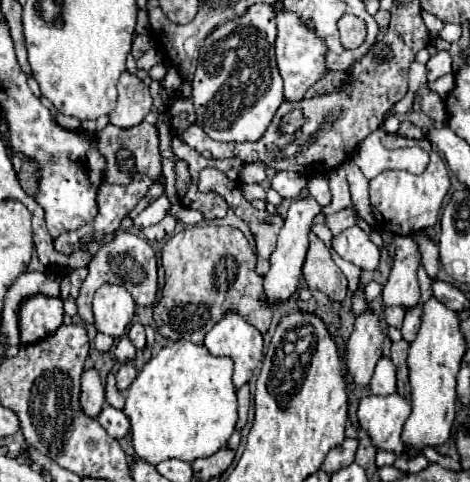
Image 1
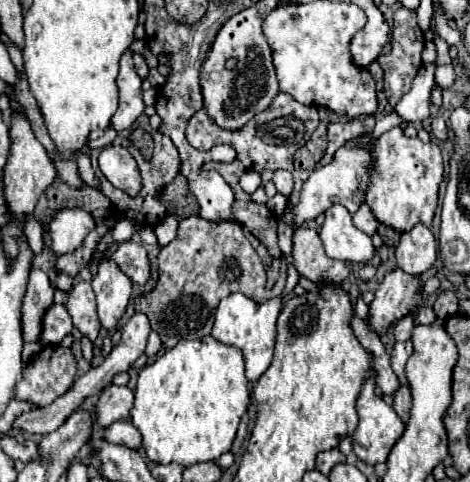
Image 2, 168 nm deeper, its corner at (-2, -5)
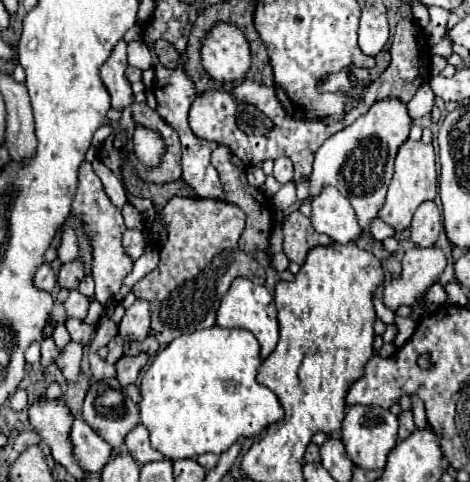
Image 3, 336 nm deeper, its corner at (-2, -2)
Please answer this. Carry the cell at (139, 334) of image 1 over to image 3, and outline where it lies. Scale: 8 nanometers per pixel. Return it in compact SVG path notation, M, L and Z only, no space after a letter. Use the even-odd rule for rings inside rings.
M137 299L123 315L119 323L119 335L123 341L143 341L149 335L149 303Z

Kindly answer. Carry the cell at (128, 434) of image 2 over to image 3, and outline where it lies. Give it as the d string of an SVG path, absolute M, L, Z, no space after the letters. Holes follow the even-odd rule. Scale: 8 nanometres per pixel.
M137 425L127 437L125 437L125 447L131 451L131 455L137 459L139 465L151 463L151 461L163 461L165 455L155 451L149 443L149 433L143 425Z

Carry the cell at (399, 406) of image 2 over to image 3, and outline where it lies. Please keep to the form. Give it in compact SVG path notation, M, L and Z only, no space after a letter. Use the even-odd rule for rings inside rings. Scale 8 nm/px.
M403 411L399 415L399 435L397 435L397 441L401 443L403 439L407 439L411 433L415 431L415 425L413 425L413 415L409 411Z

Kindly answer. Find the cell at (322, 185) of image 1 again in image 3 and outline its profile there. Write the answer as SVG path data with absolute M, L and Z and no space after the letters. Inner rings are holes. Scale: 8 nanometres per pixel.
M323 187L319 195L311 197L309 219L315 231L329 235L337 243L349 243L361 235L361 227L349 199L335 187Z

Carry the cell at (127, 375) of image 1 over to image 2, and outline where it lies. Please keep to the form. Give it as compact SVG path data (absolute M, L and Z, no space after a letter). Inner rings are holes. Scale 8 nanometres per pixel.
M107 386L97 404L97 422L105 428L115 420L129 420L133 406L133 390L127 386Z

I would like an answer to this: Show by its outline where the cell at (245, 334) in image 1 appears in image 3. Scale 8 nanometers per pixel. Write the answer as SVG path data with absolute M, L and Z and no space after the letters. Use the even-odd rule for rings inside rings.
M235 279L227 291L227 295L221 299L219 311L217 311L217 325L221 327L239 327L239 329L247 329L251 331L259 345L261 345L261 357L265 359L277 345L279 339L279 327L277 327L277 311L275 311L275 303L273 303L273 295L263 287L263 285L255 285L249 279Z

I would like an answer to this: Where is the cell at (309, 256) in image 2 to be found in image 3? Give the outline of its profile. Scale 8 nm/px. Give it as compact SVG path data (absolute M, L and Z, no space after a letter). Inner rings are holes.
M301 211L289 213L287 219L283 221L283 251L289 257L289 261L295 261L297 265L305 263L307 251L311 247L331 243L333 241L327 235L317 233L311 227L311 221Z

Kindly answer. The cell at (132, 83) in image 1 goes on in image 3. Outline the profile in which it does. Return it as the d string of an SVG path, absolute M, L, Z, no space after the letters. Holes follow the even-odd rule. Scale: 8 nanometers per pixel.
M121 39L113 47L103 67L99 67L99 77L107 87L111 95L111 107L115 109L125 109L127 105L133 103L133 91L131 83L125 79L125 67L127 67L127 43Z

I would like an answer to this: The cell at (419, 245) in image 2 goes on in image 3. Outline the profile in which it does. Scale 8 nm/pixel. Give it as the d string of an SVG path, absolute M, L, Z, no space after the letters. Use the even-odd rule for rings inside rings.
M435 201L421 203L413 215L411 223L411 241L417 247L431 247L441 231L441 215Z

